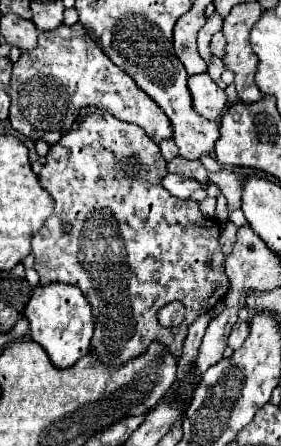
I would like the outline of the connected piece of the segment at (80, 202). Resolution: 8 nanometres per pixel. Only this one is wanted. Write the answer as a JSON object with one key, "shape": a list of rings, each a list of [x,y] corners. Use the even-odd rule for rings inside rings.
{"shape":[[[91,109],[87,115],[79,117],[73,129],[69,129],[57,145],[49,147],[45,165],[39,173],[41,185],[45,185],[55,199],[55,207],[53,216],[31,241],[35,269],[41,275],[41,283],[61,281],[83,291],[95,317],[91,349],[101,361],[113,367],[141,355],[151,341],[165,343],[171,353],[179,357],[187,327],[223,299],[229,289],[223,271],[225,255],[219,245],[219,221],[203,217],[199,201],[171,197],[161,185],[167,173],[167,161],[159,145],[139,125],[115,119],[103,109]],[[175,299],[185,305],[185,319],[179,329],[165,329],[157,323],[157,311]]]}

